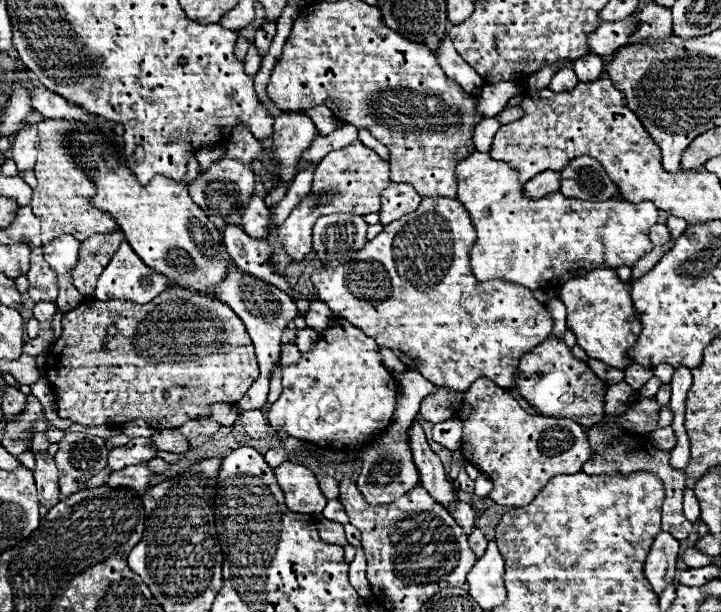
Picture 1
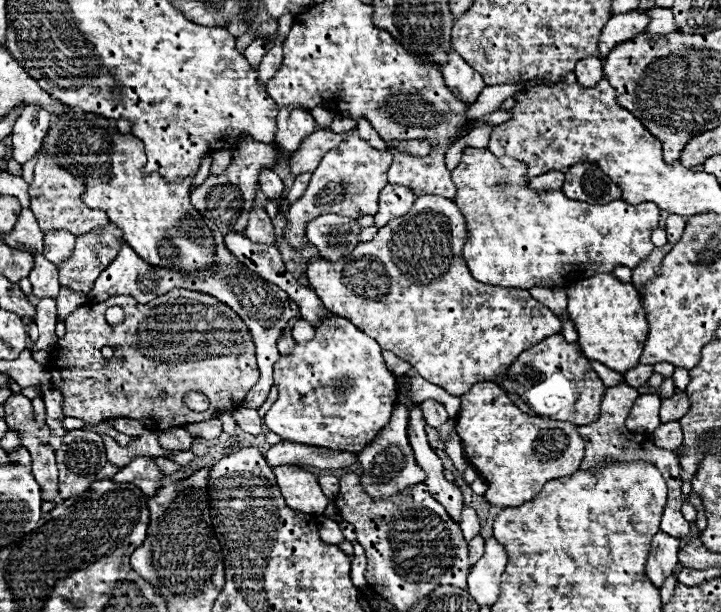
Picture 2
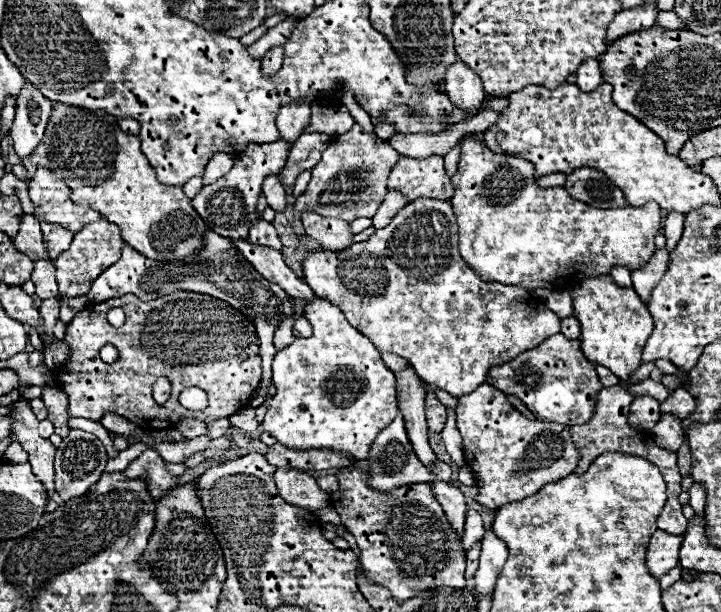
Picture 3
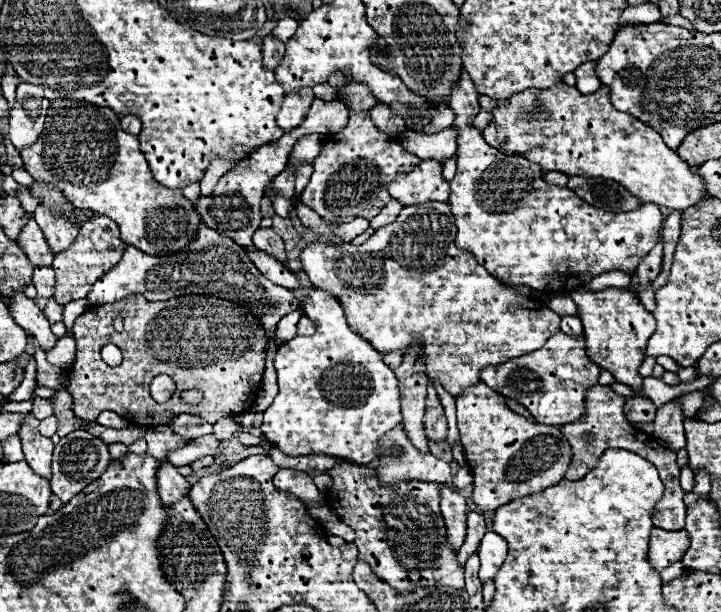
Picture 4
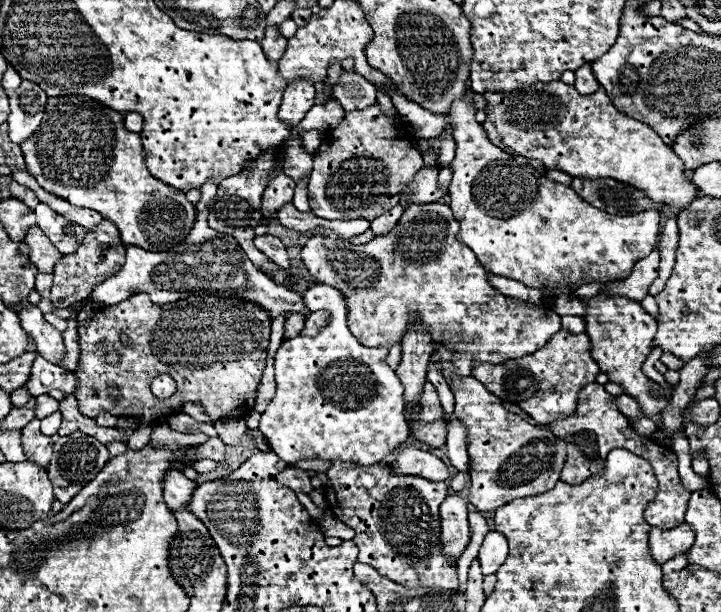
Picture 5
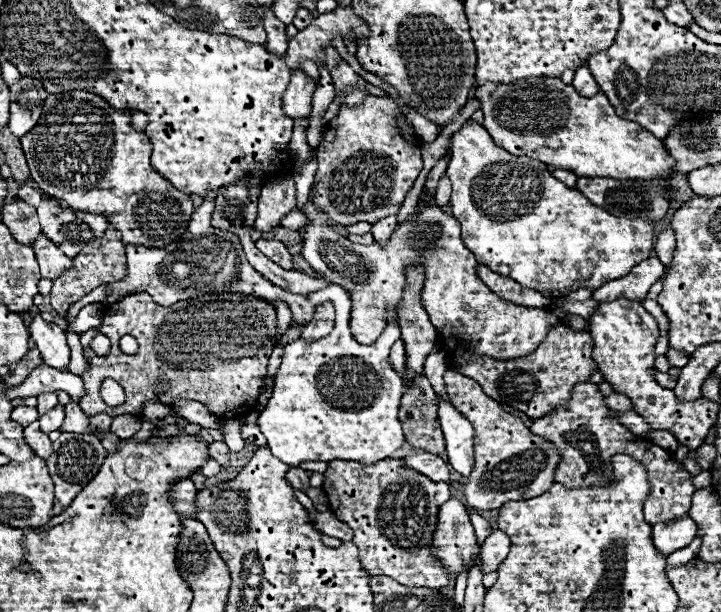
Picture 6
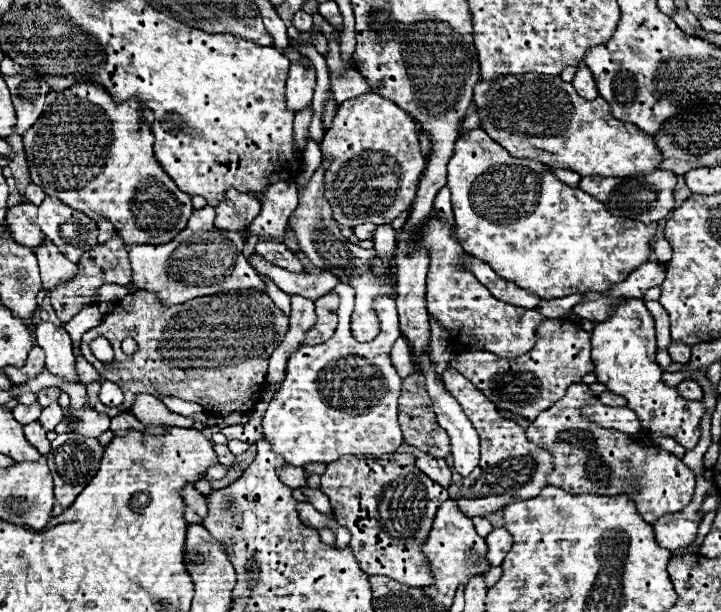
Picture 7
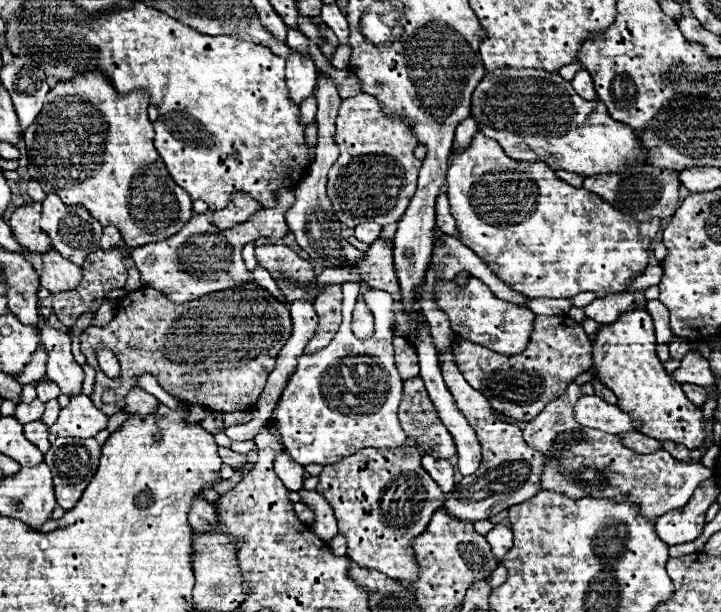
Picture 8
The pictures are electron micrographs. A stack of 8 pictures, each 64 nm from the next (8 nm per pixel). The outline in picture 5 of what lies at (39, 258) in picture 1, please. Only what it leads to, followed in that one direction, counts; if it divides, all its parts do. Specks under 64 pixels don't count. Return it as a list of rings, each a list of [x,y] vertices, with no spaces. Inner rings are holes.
[[[38,272],[36,274],[36,290],[42,298],[50,298],[50,286],[52,286],[52,274],[46,272]]]

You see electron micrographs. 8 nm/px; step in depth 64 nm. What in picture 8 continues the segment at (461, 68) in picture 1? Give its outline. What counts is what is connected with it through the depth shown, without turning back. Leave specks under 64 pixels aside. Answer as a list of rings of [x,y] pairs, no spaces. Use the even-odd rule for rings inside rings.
[[[480,132],[472,138],[468,148],[460,148],[452,154],[446,188],[464,246],[480,256],[502,282],[508,282],[510,288],[528,298],[570,298],[580,292],[598,292],[598,296],[624,292],[648,266],[648,248],[660,230],[660,220],[638,222],[614,210],[608,202],[596,198],[596,194],[566,184],[546,162],[520,162],[508,158],[498,142]]]

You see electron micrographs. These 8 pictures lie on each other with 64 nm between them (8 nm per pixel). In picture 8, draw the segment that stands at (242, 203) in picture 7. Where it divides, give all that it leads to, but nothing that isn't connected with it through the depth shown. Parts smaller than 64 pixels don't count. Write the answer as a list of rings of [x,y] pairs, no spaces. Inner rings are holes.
[[[236,192],[236,194],[232,196],[232,200],[228,202],[226,208],[214,212],[212,222],[214,222],[214,226],[220,228],[220,230],[232,228],[232,226],[236,226],[236,224],[248,222],[248,218],[250,218],[256,210],[260,210],[260,208],[262,208],[262,206],[260,206],[256,200],[252,200],[248,194]]]

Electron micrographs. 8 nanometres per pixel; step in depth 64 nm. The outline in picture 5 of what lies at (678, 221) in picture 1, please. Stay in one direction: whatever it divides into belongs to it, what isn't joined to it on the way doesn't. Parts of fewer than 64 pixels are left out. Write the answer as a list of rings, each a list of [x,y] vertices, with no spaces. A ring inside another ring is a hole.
[[[674,216],[674,218],[666,220],[666,224],[662,228],[662,234],[660,234],[660,240],[658,240],[662,262],[660,262],[660,274],[650,286],[652,296],[656,296],[664,288],[666,280],[670,278],[670,272],[672,272],[672,266],[674,266],[676,246],[678,246],[678,222],[676,222],[676,216]]]

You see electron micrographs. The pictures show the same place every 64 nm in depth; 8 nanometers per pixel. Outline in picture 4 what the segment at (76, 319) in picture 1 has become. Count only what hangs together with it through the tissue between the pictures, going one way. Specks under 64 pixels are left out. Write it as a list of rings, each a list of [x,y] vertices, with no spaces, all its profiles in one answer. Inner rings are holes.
[[[132,294],[120,302],[90,306],[84,314],[80,314],[72,326],[72,336],[76,340],[76,358],[68,370],[68,392],[72,396],[72,412],[74,416],[96,422],[96,418],[104,412],[116,412],[122,418],[140,424],[144,428],[156,428],[162,424],[170,424],[178,414],[194,414],[204,418],[208,424],[218,422],[224,416],[236,416],[248,412],[254,402],[254,394],[264,374],[264,330],[254,314],[246,308],[240,308],[234,302],[204,296],[204,294],[188,294],[170,298],[164,302],[148,302],[140,294]],[[120,314],[124,318],[124,330],[116,332],[112,326],[112,318]],[[106,344],[116,344],[122,350],[122,364],[108,366],[100,358],[100,348]],[[158,374],[168,374],[176,382],[176,390],[172,398],[164,404],[156,404],[150,396],[150,384]],[[196,388],[204,394],[204,402],[200,406],[188,406],[180,400],[182,390]]]

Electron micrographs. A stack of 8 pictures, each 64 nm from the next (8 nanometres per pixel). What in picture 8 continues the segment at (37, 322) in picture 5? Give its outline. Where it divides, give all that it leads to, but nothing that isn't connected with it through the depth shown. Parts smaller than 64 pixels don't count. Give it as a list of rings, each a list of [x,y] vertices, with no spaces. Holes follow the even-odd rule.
[[[48,324],[40,328],[40,340],[42,346],[48,350],[48,378],[60,386],[62,394],[74,396],[82,392],[82,380],[84,372],[74,362],[70,352],[70,336],[62,330],[56,330]]]

